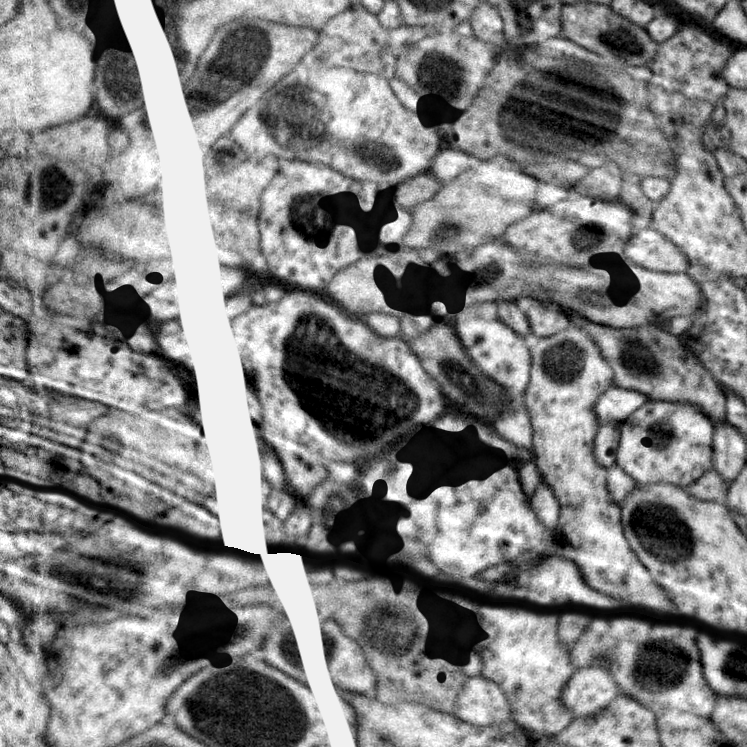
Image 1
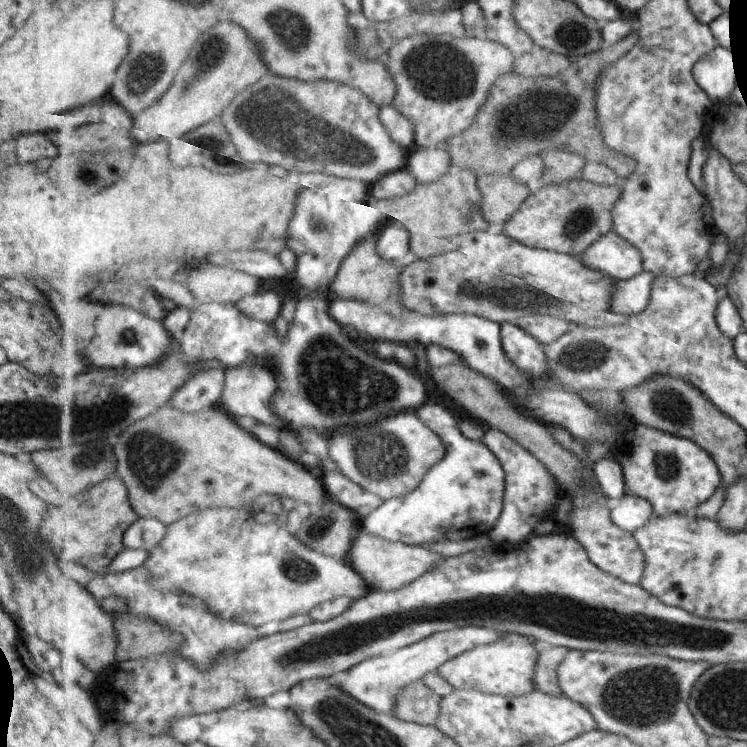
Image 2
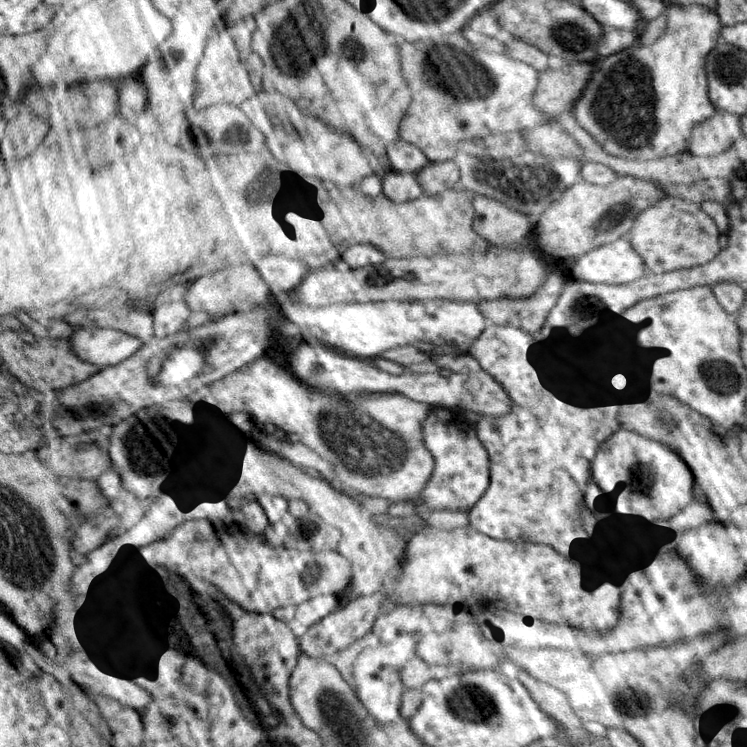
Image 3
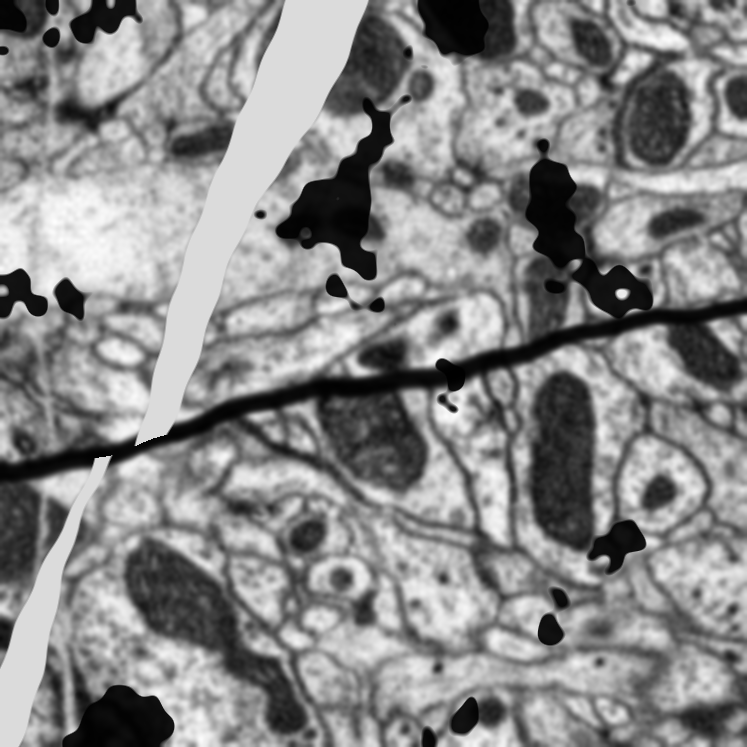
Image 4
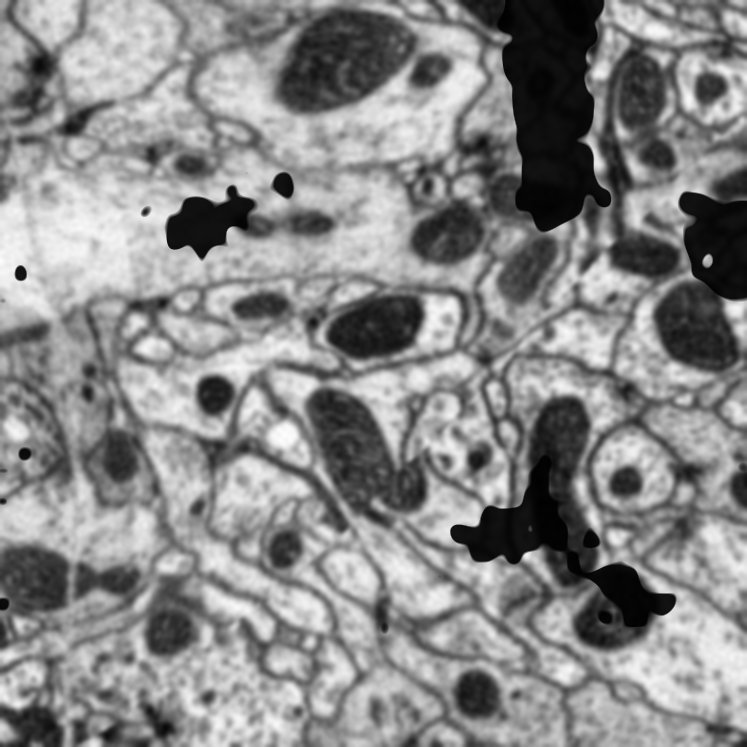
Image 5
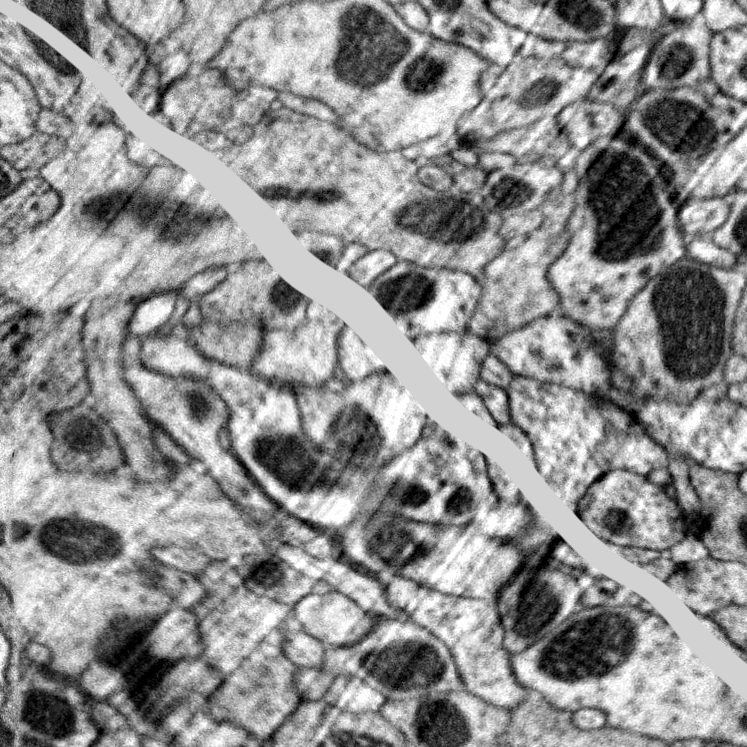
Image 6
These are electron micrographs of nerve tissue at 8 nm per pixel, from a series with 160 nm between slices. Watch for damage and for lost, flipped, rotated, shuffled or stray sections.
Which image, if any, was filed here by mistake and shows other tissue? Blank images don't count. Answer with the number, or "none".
none

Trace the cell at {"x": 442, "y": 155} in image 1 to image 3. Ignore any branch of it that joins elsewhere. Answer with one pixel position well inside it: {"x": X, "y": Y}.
{"x": 437, "y": 177}

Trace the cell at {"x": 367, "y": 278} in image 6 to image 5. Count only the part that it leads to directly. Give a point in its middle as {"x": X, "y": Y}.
{"x": 356, "y": 291}

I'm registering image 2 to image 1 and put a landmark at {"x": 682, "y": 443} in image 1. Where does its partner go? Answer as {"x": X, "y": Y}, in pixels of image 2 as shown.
{"x": 690, "y": 454}

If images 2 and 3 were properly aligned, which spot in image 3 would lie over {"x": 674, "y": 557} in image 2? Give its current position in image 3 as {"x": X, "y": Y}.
{"x": 664, "y": 557}

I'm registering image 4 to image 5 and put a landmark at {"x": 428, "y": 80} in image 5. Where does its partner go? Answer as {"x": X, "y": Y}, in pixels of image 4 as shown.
{"x": 430, "y": 99}

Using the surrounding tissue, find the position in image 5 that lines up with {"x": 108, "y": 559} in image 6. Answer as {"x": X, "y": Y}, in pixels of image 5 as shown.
{"x": 155, "y": 595}

